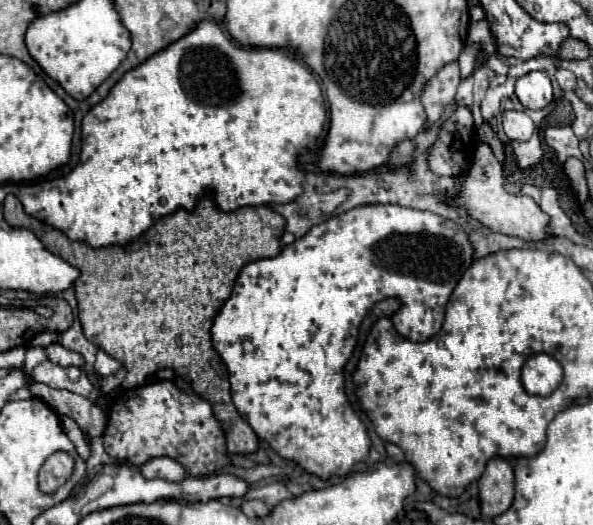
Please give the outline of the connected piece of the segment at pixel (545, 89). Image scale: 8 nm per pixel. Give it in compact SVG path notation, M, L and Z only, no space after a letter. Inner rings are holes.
M528 72L516 80L516 96L530 110L542 110L552 102L552 82L546 72Z

